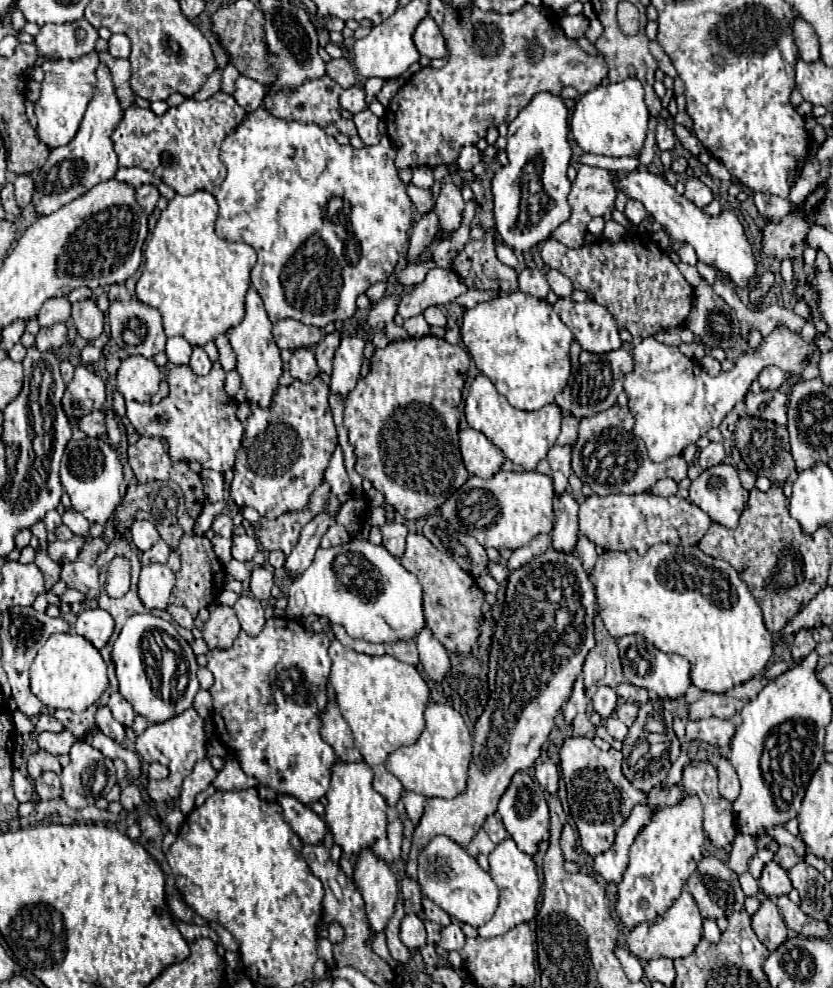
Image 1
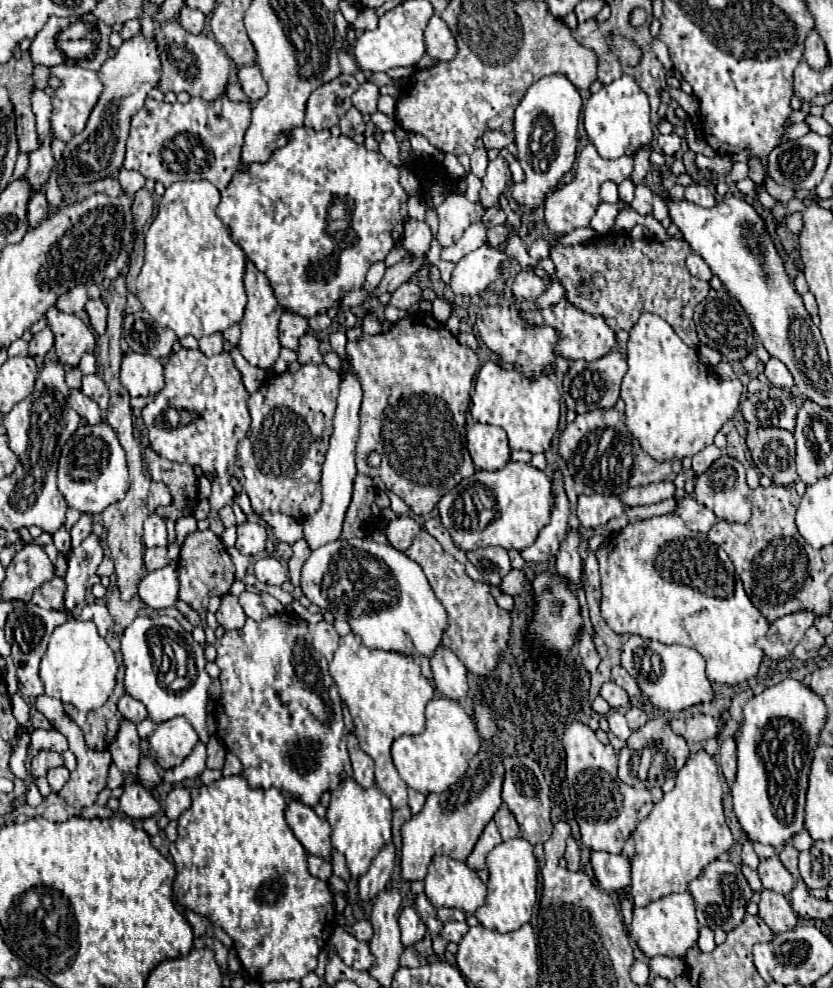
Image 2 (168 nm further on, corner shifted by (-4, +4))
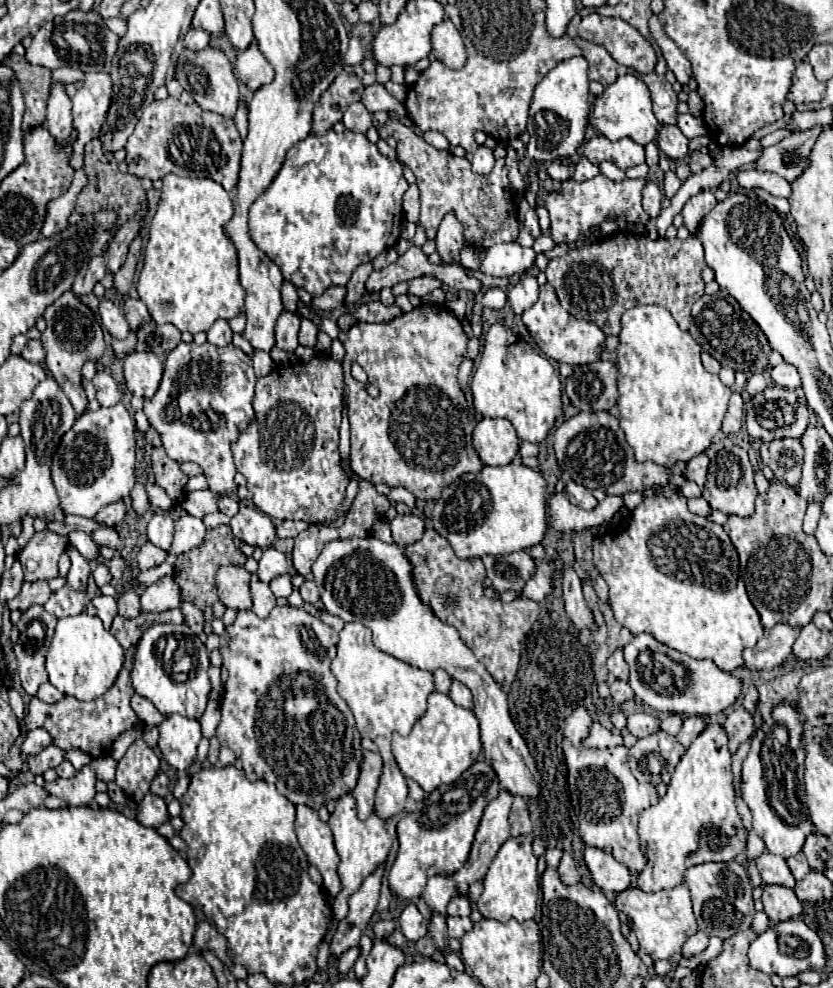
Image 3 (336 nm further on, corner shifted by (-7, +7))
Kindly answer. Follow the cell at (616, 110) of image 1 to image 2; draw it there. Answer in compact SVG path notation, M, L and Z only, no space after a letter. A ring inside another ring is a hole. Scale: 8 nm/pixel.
M621 76L619 80L603 86L597 94L591 94L587 106L583 108L583 124L589 140L603 158L619 158L625 154L633 156L653 138L647 94L643 94L631 76Z

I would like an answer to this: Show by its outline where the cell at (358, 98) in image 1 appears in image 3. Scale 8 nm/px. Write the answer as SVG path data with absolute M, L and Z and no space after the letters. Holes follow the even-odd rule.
M374 83L374 85L370 85L370 87L364 89L362 103L364 103L364 107L370 113L376 113L376 111L396 111L400 115L406 115L404 103L402 101L396 101L394 97L390 97L386 93L384 85L380 85L380 83Z

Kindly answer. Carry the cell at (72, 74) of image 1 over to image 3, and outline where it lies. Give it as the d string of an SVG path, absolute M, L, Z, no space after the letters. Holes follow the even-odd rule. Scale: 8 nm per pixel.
M86 73L82 87L72 97L74 131L78 133L70 156L70 165L74 170L83 167L85 145L98 135L106 121L110 97L112 81L108 73Z

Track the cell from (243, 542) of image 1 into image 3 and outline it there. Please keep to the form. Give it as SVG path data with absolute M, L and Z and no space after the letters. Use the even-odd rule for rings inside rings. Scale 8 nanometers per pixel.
M240 505L240 511L232 517L232 533L246 541L252 547L260 547L262 551L268 549L276 541L276 529L270 517L254 507Z

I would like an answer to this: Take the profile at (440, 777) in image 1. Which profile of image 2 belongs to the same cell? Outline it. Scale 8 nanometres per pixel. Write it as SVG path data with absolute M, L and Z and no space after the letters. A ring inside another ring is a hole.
M433 698L427 708L427 728L417 736L401 736L393 742L393 764L401 780L421 794L441 794L453 786L465 772L469 760L479 752L481 736L475 730L471 716L449 698Z

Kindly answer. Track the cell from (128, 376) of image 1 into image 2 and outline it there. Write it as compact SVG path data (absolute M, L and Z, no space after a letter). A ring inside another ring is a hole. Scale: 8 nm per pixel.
M125 354L121 362L121 384L131 396L151 398L163 388L163 364L149 354Z

